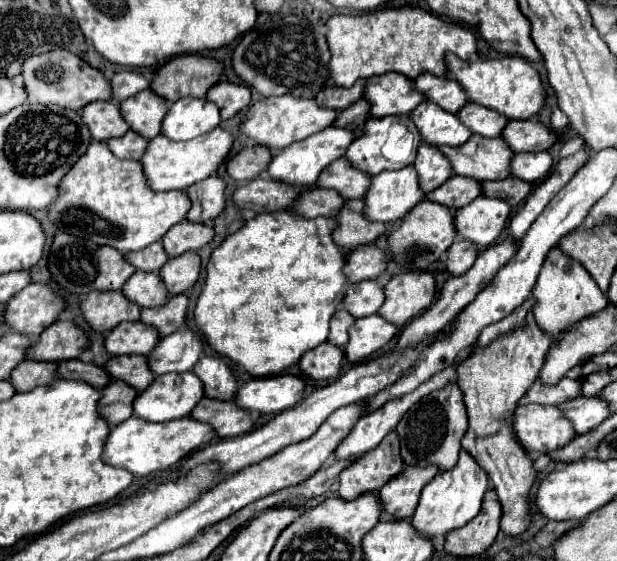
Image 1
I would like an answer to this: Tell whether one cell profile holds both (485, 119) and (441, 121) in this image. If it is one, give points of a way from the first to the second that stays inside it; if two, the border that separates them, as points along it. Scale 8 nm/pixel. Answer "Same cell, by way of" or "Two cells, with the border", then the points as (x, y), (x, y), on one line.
Two cells, with the border (456, 115), (460, 119), (460, 122), (466, 128), (469, 128), (473, 133)

